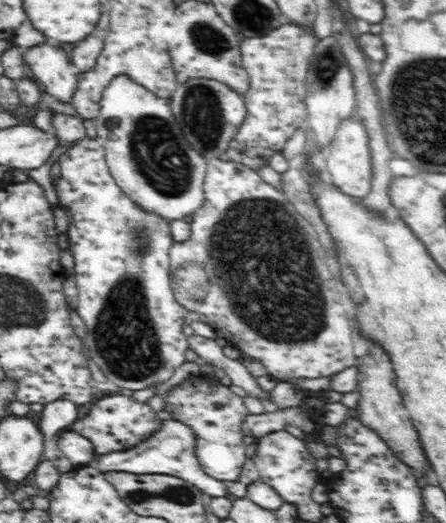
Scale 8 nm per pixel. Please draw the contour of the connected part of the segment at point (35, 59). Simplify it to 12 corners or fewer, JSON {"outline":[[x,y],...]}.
{"outline":[[58,44],[25,49],[34,80],[72,103],[80,75]]}

